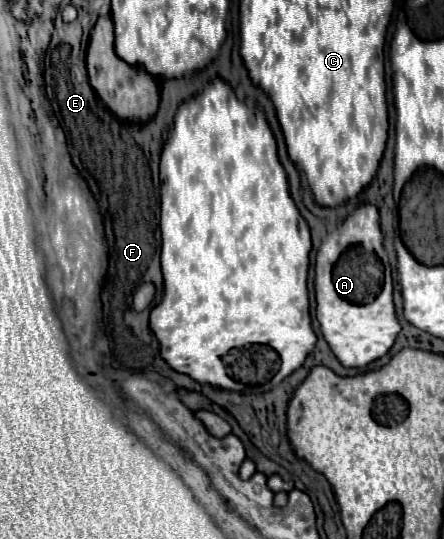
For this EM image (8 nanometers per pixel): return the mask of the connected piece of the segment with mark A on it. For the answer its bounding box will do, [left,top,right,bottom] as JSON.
[315,203,401,367]

